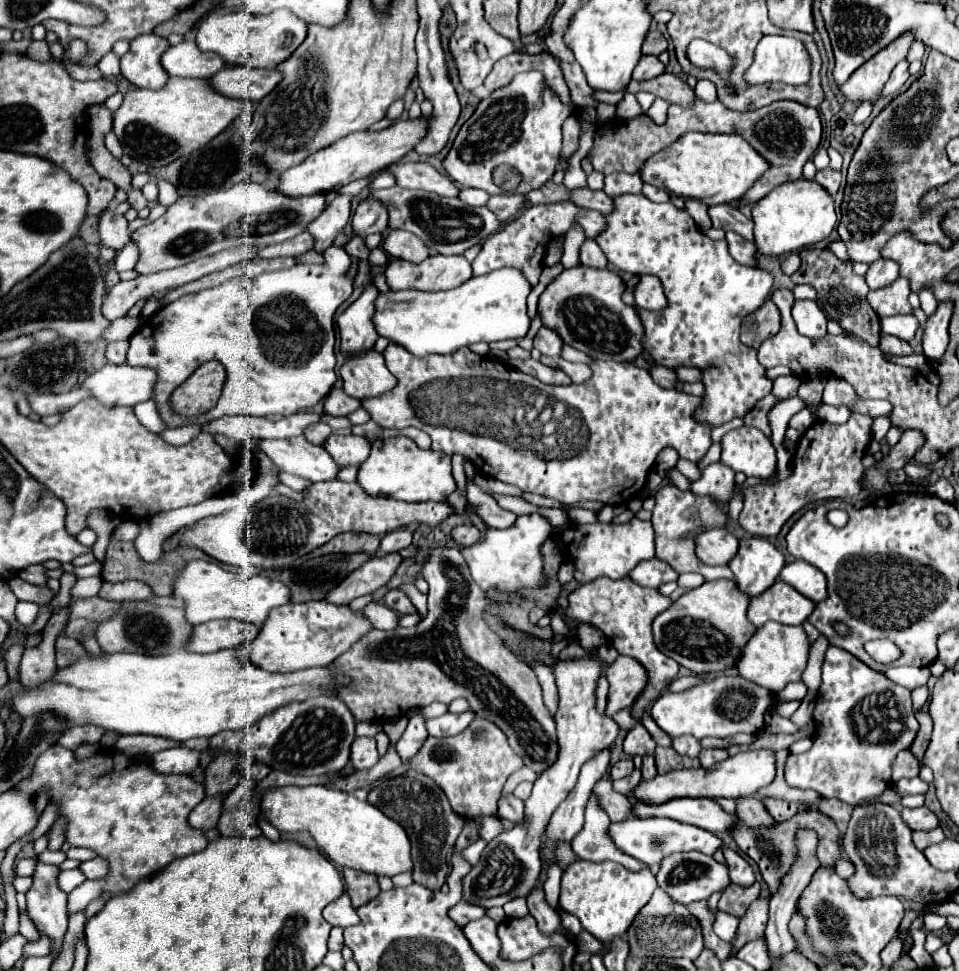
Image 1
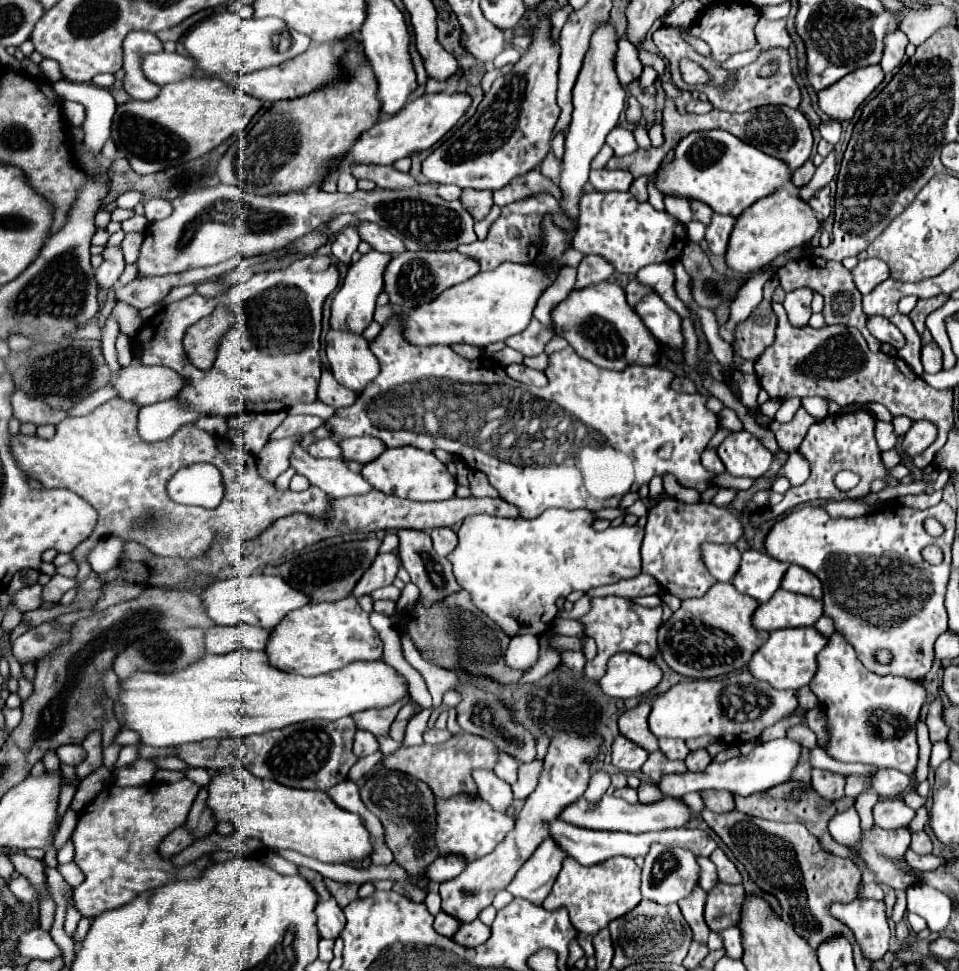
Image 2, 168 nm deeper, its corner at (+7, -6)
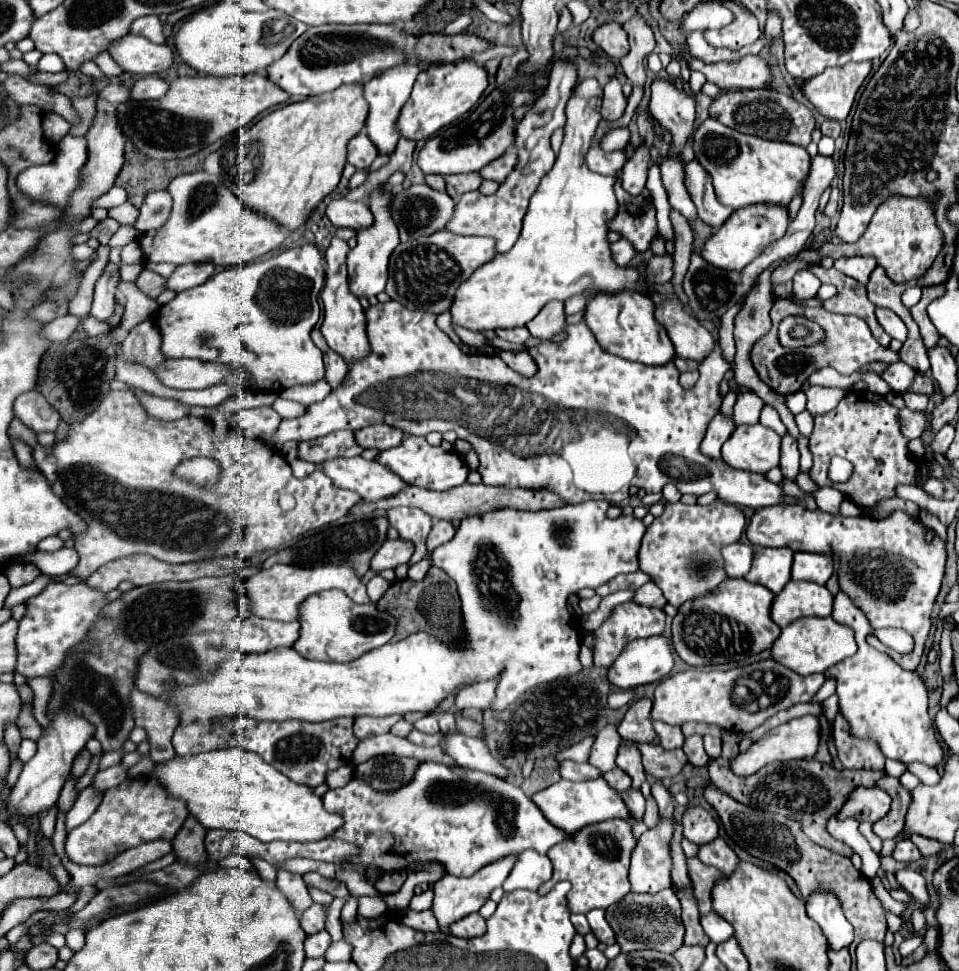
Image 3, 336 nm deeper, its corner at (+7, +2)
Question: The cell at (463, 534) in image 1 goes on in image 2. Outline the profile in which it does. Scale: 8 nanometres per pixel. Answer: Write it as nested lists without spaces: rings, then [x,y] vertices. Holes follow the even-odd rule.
[[[440,527],[440,529],[434,529],[430,533],[432,537],[432,545],[434,545],[434,551],[440,555],[440,557],[446,557],[446,553],[450,553],[450,549],[454,549],[456,541],[458,541],[458,535],[454,529],[450,527]]]

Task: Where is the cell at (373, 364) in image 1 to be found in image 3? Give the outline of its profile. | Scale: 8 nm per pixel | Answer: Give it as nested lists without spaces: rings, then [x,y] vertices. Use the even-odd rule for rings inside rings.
[[[332,237],[330,247],[326,251],[326,285],[322,289],[322,303],[324,303],[324,323],[322,323],[322,335],[330,349],[334,349],[348,365],[354,361],[360,361],[360,357],[366,357],[366,351],[370,351],[370,343],[366,337],[366,315],[360,305],[360,301],[350,293],[348,289],[348,273],[346,273],[346,257],[348,257],[348,243],[340,237]]]

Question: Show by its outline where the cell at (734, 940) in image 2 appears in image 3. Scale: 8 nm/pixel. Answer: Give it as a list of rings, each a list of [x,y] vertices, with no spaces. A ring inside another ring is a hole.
[[[714,911],[704,915],[700,919],[700,923],[702,923],[706,935],[710,937],[710,941],[714,941],[714,943],[722,943],[734,935],[734,929],[730,929],[730,925],[722,917],[718,917]]]

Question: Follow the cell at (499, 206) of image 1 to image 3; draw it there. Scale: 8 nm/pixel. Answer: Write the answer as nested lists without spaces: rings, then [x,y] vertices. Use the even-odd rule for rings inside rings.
[[[462,173],[462,175],[446,175],[446,191],[452,199],[468,193],[468,191],[478,191],[482,185],[482,177],[478,173]]]

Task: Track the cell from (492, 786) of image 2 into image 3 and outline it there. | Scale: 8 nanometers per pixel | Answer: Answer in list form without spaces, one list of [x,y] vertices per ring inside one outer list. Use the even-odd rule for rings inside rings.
[[[452,733],[442,741],[446,753],[464,769],[478,769],[484,773],[490,773],[494,777],[508,777],[508,769],[492,757],[490,749],[486,749],[484,741],[472,739],[460,733]]]

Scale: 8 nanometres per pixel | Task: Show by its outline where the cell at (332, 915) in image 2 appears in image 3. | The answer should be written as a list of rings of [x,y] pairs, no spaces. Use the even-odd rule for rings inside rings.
[[[314,903],[314,905],[310,905],[310,907],[302,913],[300,925],[302,925],[302,929],[306,931],[306,935],[312,935],[312,933],[318,933],[318,931],[324,929],[326,919],[328,919],[328,915],[326,915],[326,905]]]

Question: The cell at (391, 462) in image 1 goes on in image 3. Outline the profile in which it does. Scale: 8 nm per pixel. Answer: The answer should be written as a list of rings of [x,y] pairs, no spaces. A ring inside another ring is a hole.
[[[404,437],[400,445],[380,451],[374,461],[390,469],[392,473],[398,473],[398,477],[402,477],[402,481],[406,481],[408,485],[416,485],[432,491],[452,489],[456,485],[462,485],[468,477],[468,467],[462,457],[458,457],[454,451],[442,451],[442,447],[428,445],[424,437]]]

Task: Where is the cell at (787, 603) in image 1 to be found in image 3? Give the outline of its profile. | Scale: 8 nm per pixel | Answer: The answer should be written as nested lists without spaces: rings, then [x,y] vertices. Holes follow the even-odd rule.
[[[788,581],[786,589],[774,597],[770,617],[778,627],[792,623],[794,619],[816,615],[828,617],[832,613],[834,597],[824,585],[808,581]]]

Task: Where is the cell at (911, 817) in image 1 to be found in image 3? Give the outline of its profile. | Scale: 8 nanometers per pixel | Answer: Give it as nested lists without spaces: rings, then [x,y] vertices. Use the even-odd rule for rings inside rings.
[[[858,787],[840,811],[840,819],[856,817],[858,821],[878,821],[890,811],[890,795],[878,787]]]

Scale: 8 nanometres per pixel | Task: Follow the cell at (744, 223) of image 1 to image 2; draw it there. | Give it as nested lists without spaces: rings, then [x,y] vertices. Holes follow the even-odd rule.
[[[688,199],[688,203],[690,203],[690,209],[694,213],[694,219],[702,221],[704,225],[708,225],[710,223],[710,217],[712,217],[712,209],[706,203],[696,201],[696,199]]]

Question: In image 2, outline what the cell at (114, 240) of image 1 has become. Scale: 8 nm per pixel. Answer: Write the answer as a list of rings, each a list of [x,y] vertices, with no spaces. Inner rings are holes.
[[[106,247],[102,257],[104,257],[104,263],[96,269],[96,281],[102,289],[112,289],[118,283],[126,263],[120,247]]]

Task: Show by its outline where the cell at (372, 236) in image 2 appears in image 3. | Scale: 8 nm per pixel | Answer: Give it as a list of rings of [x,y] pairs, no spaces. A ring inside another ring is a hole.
[[[336,199],[328,205],[326,209],[326,215],[328,219],[338,225],[338,227],[350,227],[354,231],[358,229],[366,229],[372,225],[372,213],[370,213],[370,207],[366,203],[360,203],[360,201],[344,201],[342,199]]]

